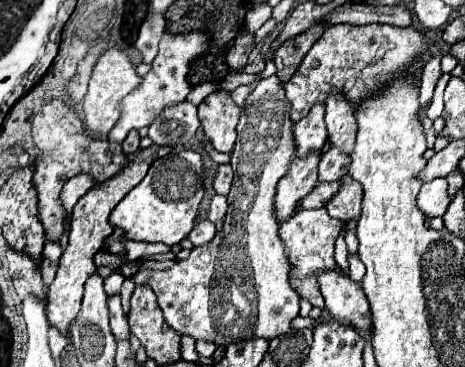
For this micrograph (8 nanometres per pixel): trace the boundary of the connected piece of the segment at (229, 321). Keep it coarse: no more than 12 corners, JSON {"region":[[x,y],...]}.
{"region":[[276,75],[248,95],[212,245],[138,271],[220,347],[292,329],[274,193],[294,157]]}

